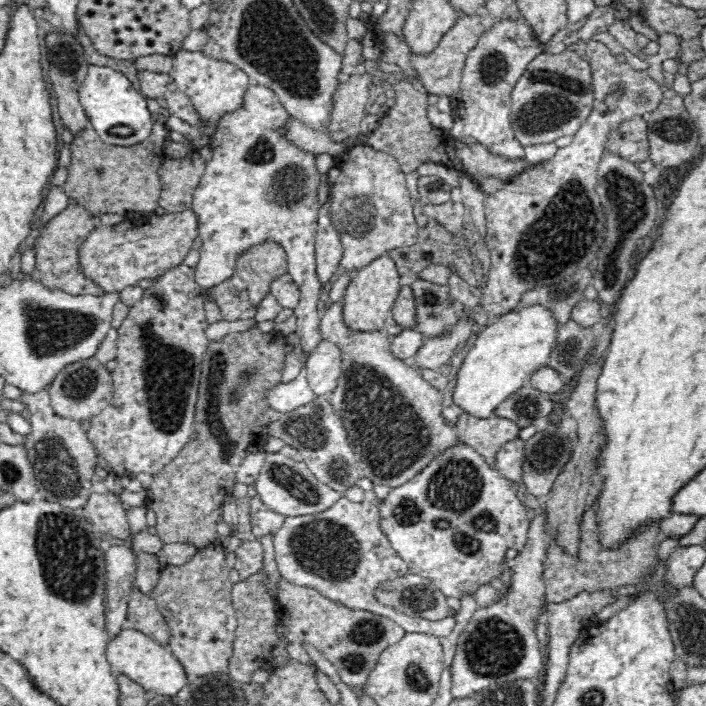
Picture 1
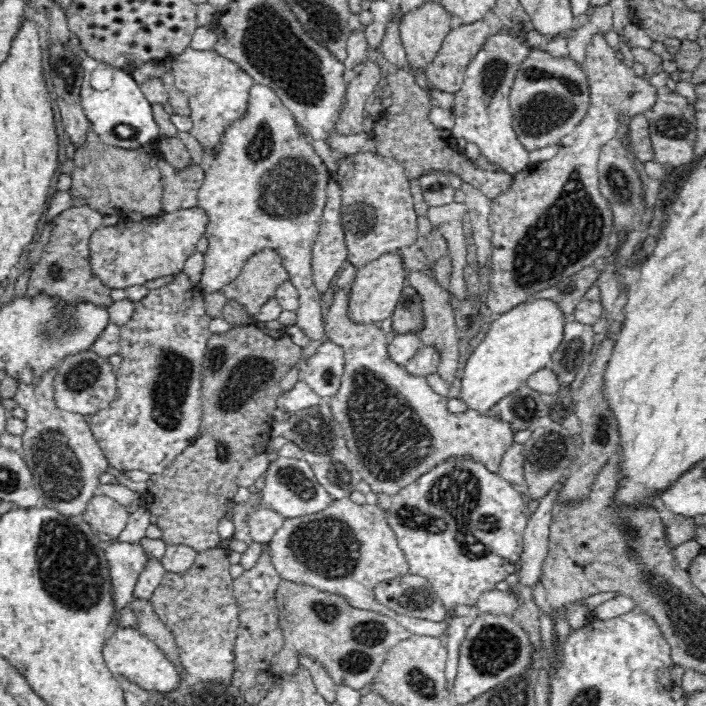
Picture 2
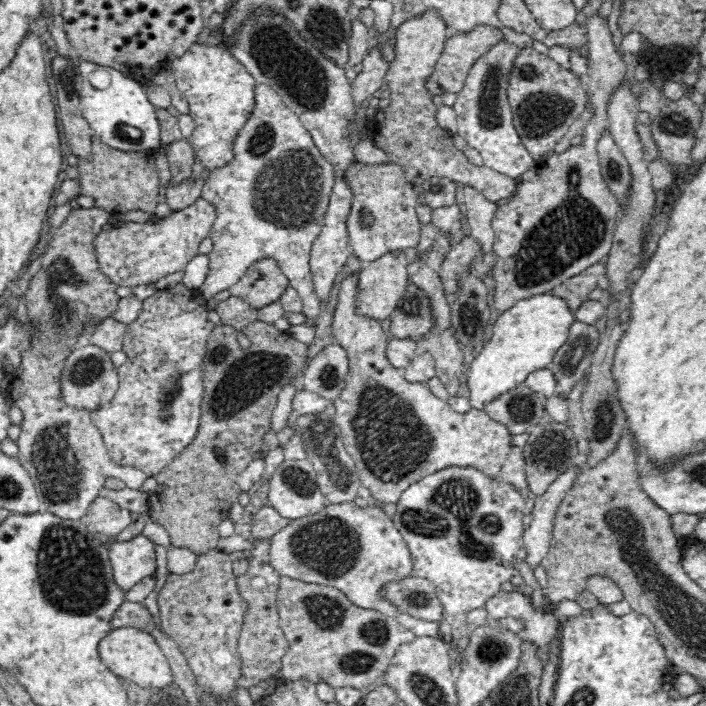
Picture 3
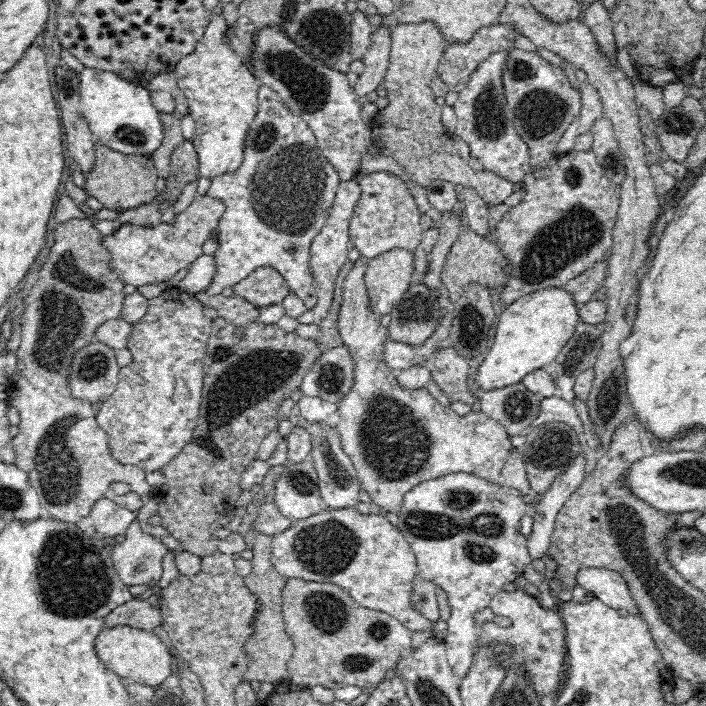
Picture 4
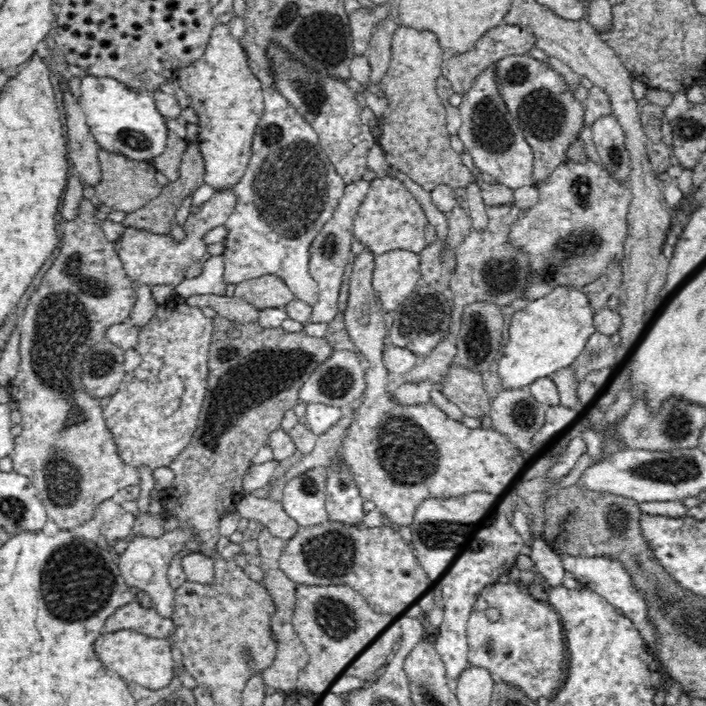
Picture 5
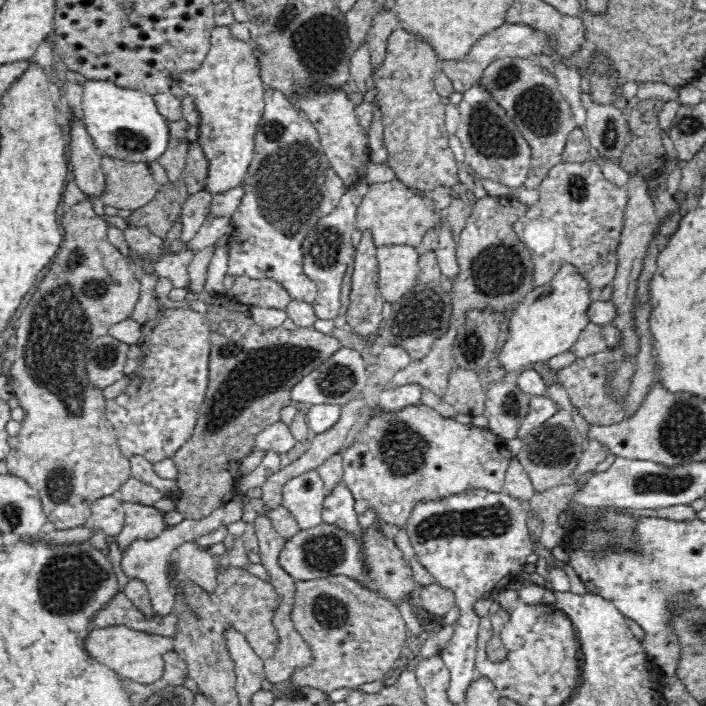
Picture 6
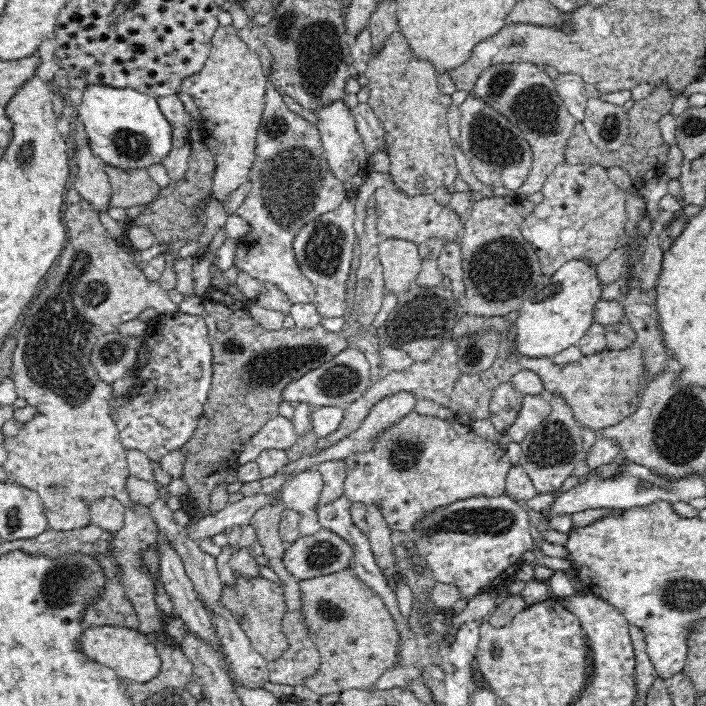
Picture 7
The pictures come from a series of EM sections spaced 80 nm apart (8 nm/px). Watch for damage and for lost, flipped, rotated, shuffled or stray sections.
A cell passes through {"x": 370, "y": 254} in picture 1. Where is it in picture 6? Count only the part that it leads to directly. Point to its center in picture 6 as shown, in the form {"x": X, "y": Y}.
{"x": 397, "y": 215}

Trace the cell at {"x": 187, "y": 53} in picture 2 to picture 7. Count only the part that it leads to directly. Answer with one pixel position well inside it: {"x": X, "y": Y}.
{"x": 230, "y": 93}

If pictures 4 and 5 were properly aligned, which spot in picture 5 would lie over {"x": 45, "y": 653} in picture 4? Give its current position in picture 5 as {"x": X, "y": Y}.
{"x": 49, "y": 657}

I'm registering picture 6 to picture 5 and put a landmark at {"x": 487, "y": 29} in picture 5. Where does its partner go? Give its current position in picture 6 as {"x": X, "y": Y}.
{"x": 485, "y": 27}

